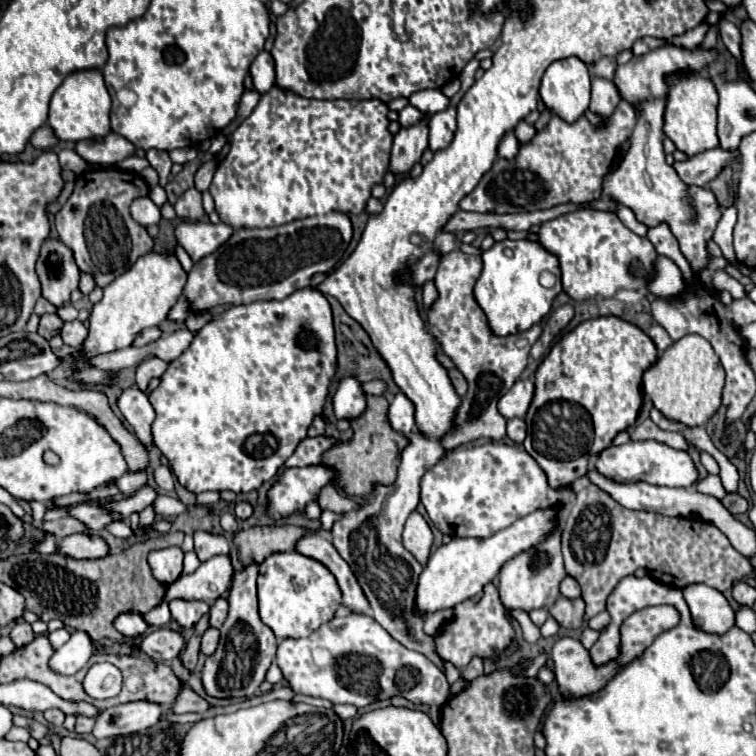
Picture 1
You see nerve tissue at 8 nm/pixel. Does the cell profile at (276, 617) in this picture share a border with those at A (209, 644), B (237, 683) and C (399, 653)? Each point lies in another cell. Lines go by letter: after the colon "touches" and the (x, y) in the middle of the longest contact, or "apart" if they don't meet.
A: apart
B: touches (257, 607)
C: touches (313, 630)

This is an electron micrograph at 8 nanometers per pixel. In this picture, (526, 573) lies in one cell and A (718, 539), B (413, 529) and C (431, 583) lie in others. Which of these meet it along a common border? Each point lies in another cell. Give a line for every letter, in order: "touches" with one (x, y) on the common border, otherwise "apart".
A: touches (561, 549)
B: apart
C: touches (527, 548)

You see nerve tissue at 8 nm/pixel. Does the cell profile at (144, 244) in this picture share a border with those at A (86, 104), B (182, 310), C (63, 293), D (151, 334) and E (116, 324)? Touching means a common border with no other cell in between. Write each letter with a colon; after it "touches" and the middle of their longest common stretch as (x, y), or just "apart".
A: apart
B: apart
C: touches (72, 254)
D: apart
E: touches (128, 269)

